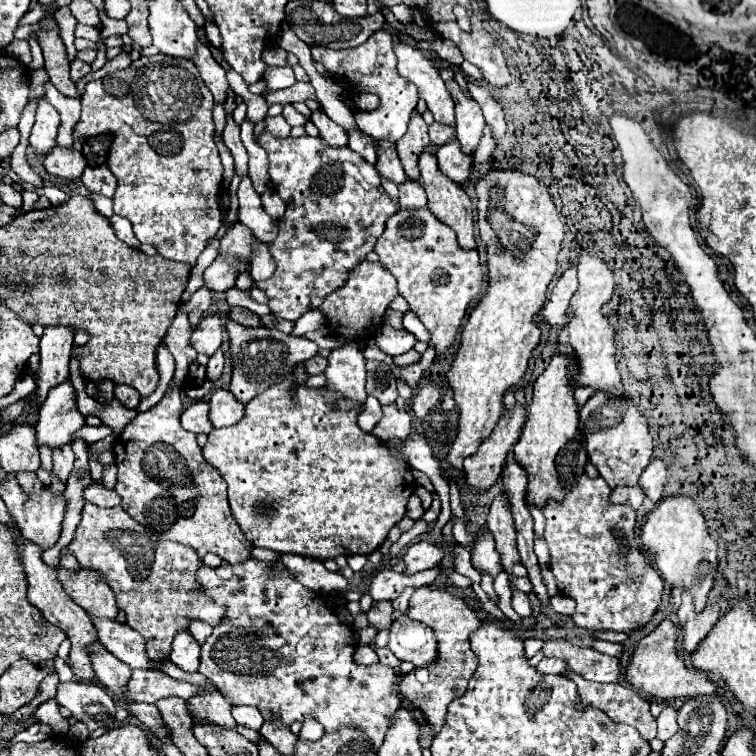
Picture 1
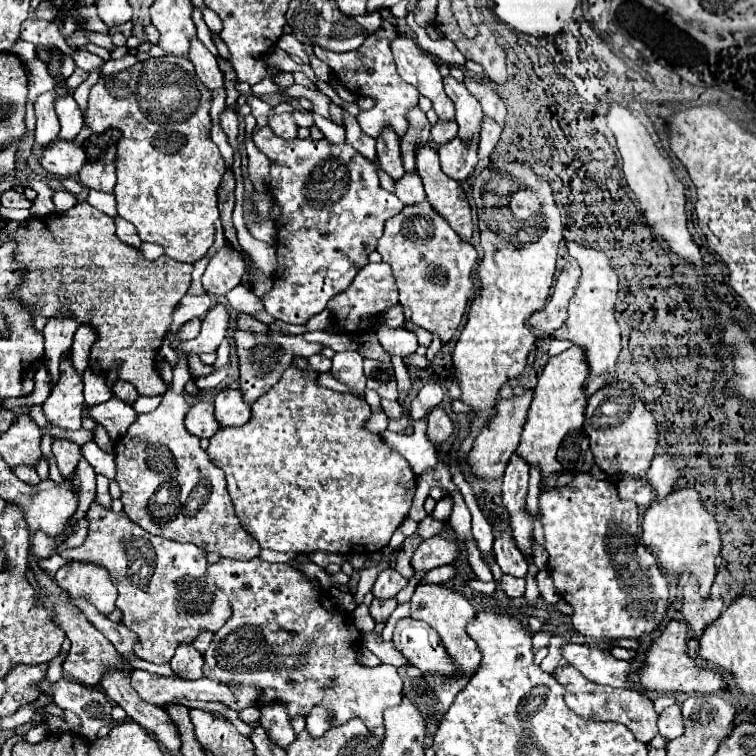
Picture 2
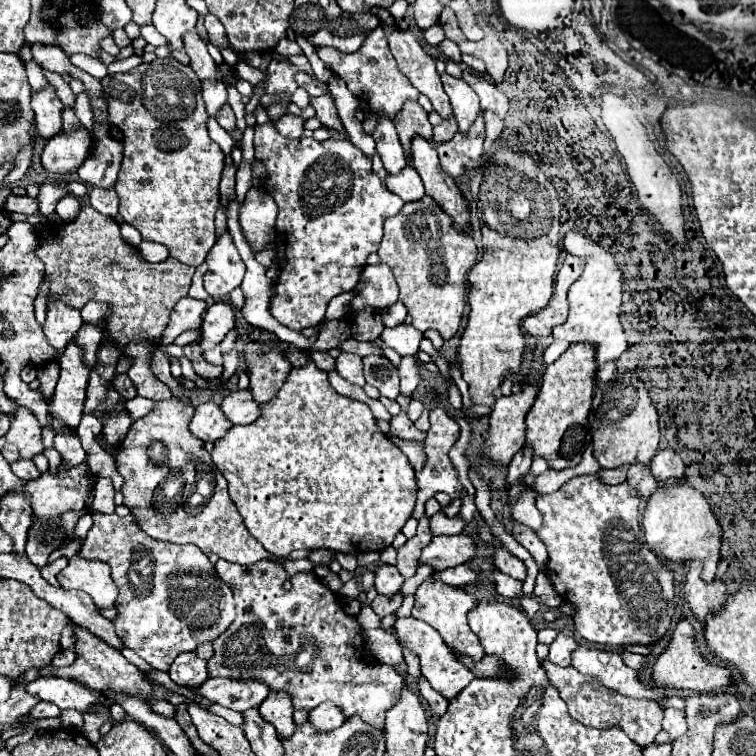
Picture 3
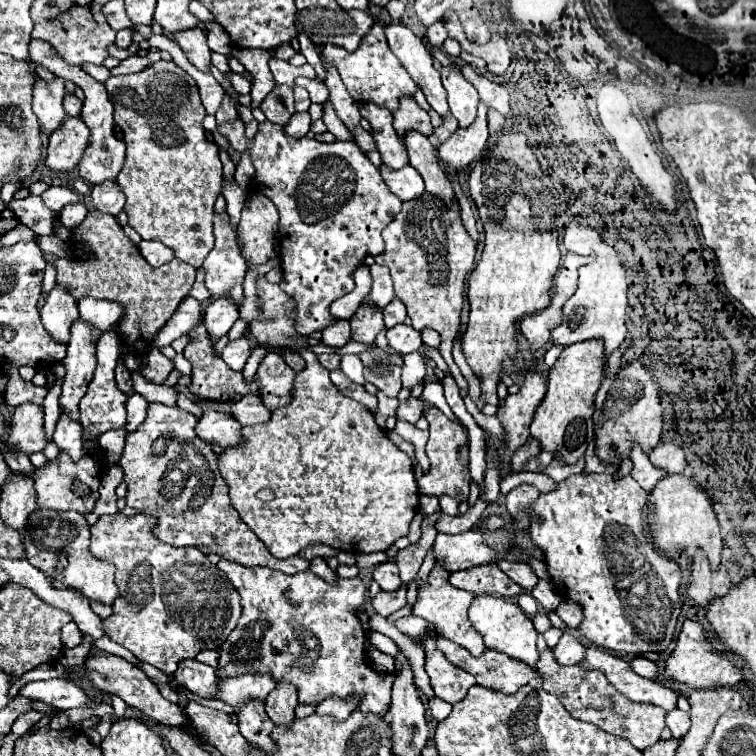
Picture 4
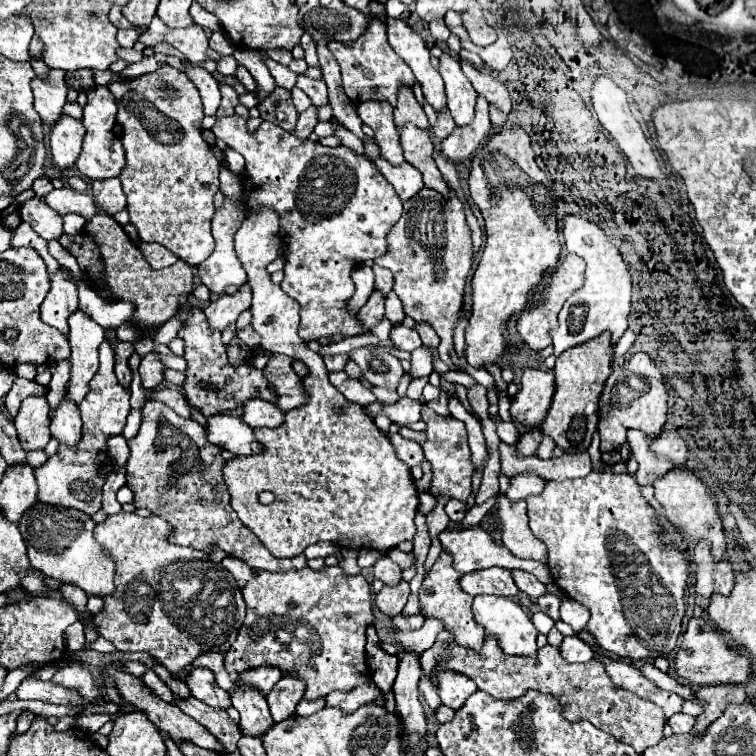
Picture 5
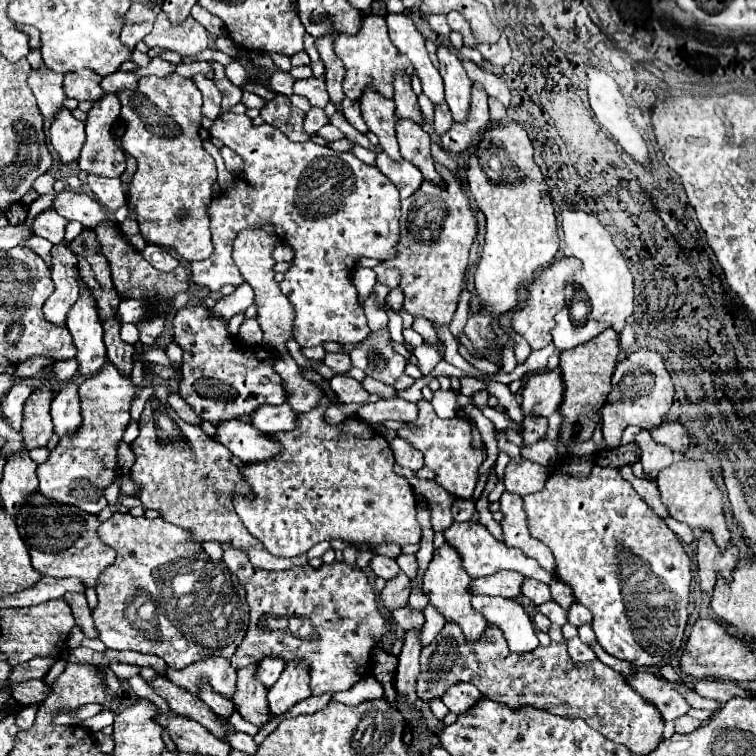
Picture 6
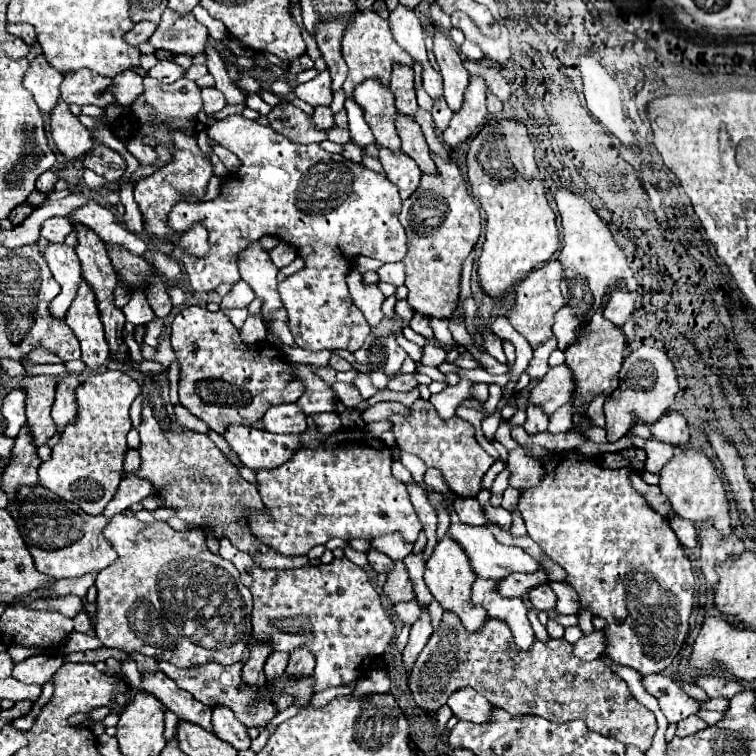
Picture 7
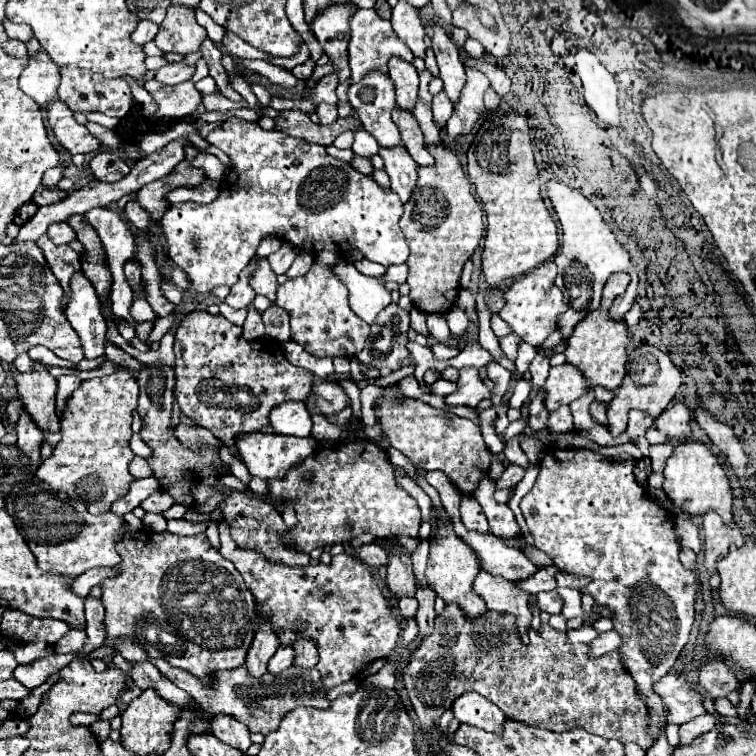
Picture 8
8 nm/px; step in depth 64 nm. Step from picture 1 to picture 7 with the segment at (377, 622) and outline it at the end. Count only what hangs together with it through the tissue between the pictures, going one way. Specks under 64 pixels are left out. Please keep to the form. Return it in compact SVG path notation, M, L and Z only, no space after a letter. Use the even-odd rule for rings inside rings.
M396 560L392 572L388 572L388 580L384 584L384 592L388 594L392 604L398 604L398 602L404 602L404 600L412 600L416 596L412 580L410 580L408 570L406 570L402 560Z

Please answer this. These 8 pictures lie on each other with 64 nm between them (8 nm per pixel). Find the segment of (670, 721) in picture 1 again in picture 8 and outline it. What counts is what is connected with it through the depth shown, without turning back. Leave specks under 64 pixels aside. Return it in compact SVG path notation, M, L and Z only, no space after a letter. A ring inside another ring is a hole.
M704 714L704 716L698 716L696 720L690 720L688 724L682 724L680 726L680 744L692 744L694 738L710 732L716 728L716 718L712 714Z

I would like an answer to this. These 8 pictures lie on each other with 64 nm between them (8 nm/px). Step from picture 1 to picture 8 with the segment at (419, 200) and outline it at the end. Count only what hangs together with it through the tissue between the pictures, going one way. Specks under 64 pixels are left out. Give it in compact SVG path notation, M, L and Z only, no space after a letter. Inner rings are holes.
M400 144L394 148L380 148L380 156L386 166L386 174L390 176L392 190L398 194L402 202L408 202L414 186L416 186L416 168L418 164L412 160L408 150Z

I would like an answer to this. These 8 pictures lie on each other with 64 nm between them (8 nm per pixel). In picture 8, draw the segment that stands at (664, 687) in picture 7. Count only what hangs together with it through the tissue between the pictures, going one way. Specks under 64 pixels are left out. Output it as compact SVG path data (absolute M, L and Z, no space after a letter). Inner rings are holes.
M668 674L660 684L656 684L656 694L668 706L668 722L686 724L692 718L706 714L702 704L702 694L690 684L684 674Z

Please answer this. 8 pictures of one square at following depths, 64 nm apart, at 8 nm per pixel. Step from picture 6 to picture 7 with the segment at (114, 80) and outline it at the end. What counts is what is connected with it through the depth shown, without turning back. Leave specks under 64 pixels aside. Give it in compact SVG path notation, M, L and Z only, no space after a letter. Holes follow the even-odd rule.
M122 72L114 80L116 80L116 98L120 100L122 106L134 104L134 100L144 94L142 76L138 72Z

